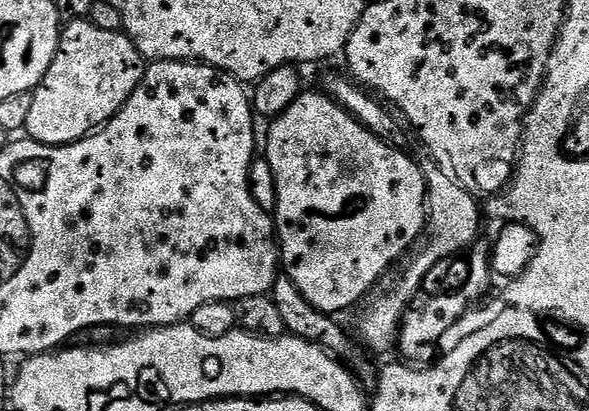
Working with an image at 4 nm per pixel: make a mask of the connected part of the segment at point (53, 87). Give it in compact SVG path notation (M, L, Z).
M87 18L68 21L61 29L61 41L51 62L51 70L47 70L43 82L32 91L31 114L27 117L24 135L52 148L79 142L106 124L127 103L145 76L146 67L145 57L124 31L99 30L99 26Z

